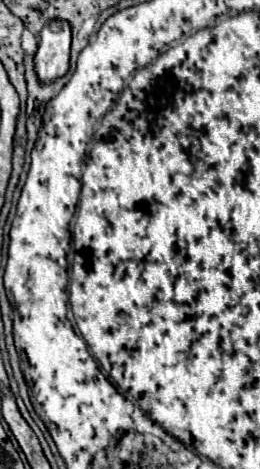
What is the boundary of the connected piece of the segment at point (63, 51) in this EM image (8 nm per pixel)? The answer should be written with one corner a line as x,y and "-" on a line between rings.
50,21
40,31
40,43
34,55
34,71
40,83
52,83
68,73
70,37
70,25
66,21

